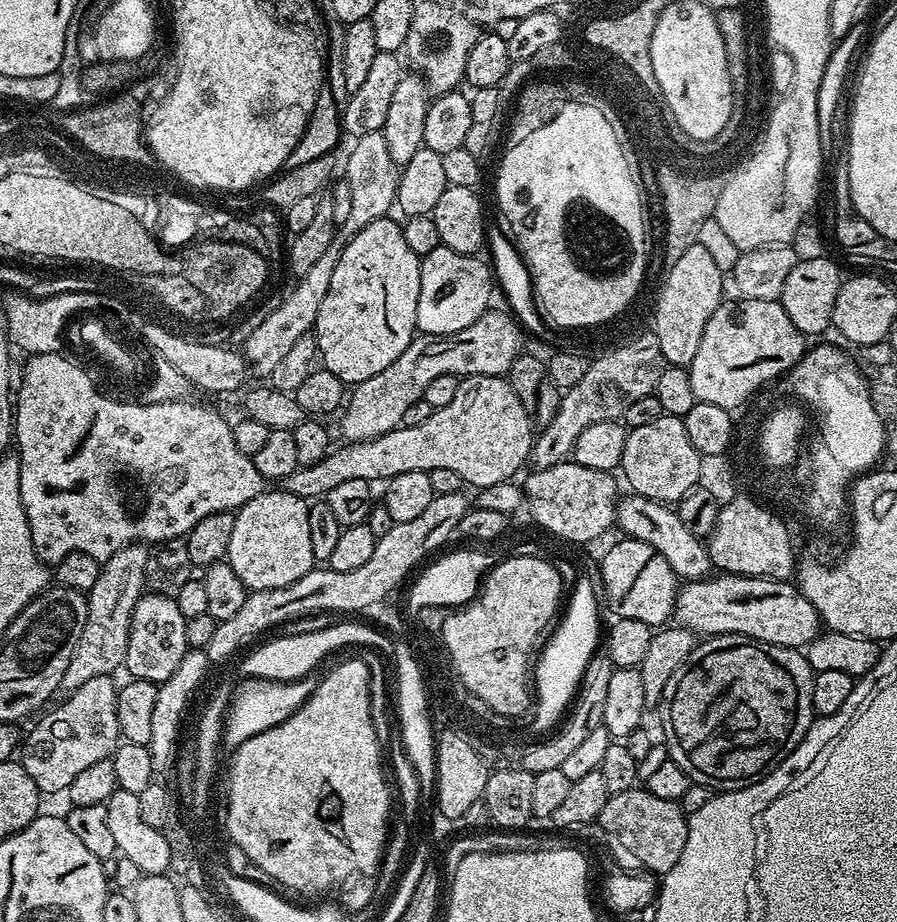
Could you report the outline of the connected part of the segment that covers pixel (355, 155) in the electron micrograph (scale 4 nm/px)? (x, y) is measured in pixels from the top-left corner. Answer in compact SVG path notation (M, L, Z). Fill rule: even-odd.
M383 131L365 136L355 137L352 149L348 152L348 161L343 161L343 179L350 186L351 213L346 224L338 228L334 242L330 242L326 254L310 266L310 270L304 272L292 288L292 293L273 307L271 314L266 317L260 326L254 330L250 338L242 345L242 355L248 361L251 371L264 378L271 377L274 366L282 362L283 356L294 347L298 338L309 335L315 329L318 318L318 306L322 306L322 298L326 298L326 290L330 290L330 277L334 274L334 266L338 266L338 258L342 250L348 244L358 230L370 226L370 222L385 219L388 211L393 211L396 203L396 183L399 180L399 169L394 158L390 158L390 149L386 146L386 138Z

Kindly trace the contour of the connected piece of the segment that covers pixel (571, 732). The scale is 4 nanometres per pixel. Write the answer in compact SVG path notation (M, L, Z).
M597 654L586 662L586 670L580 679L580 686L576 690L574 703L567 713L566 719L548 736L537 744L532 744L518 760L519 767L525 768L530 773L554 770L562 766L562 761L578 747L589 735L590 730L599 728L602 725L602 709L606 703L606 690L610 683L610 674L613 667L607 654Z

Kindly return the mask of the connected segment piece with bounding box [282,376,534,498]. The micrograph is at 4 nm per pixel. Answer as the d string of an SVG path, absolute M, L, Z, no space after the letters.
M466 376L458 386L458 394L446 406L437 408L430 414L422 426L403 426L390 430L378 438L370 438L362 442L341 443L333 447L322 462L305 464L297 468L294 474L290 474L282 482L285 492L292 492L296 496L305 498L327 497L334 486L341 482L350 482L354 478L362 478L369 482L387 482L393 480L398 474L410 474L411 472L433 472L435 468L454 470L454 474L462 477L465 485L479 490L486 486L494 486L498 482L506 482L515 477L515 472L525 463L529 463L534 443L534 425L528 419L522 402L518 402L518 394L509 386L504 376Z

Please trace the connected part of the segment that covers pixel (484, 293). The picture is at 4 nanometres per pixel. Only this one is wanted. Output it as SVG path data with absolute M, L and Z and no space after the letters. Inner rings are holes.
M443 246L430 250L420 261L420 289L418 290L418 306L416 307L416 326L425 336L445 336L458 334L458 330L466 330L466 326L474 326L482 313L489 311L494 292L493 270L487 263L480 261L479 255L467 256Z

